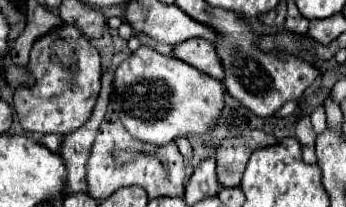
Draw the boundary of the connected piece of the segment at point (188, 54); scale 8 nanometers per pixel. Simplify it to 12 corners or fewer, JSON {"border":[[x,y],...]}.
{"border":[[187,40],[173,54],[223,80],[223,66],[209,40]]}

